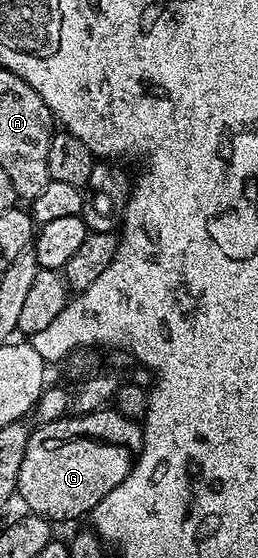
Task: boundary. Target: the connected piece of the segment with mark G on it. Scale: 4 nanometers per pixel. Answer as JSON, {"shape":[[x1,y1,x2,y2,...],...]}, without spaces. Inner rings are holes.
{"shape":[[98,409,89,415,57,419,53,423,32,428,31,438,25,447,25,459,21,459,21,471,17,475,17,497,23,500,30,512,45,517,52,523,86,518,129,475,143,449,143,425,121,415,118,409]]}

